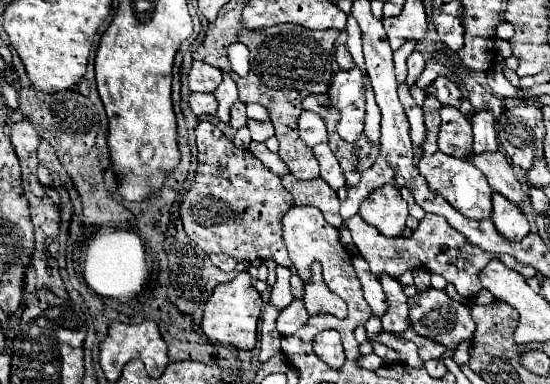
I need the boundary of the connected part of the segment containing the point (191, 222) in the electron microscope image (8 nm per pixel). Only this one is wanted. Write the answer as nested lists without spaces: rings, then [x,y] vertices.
[[[199,122],[195,138],[199,150],[197,174],[179,208],[185,234],[199,244],[223,272],[231,272],[237,262],[257,258],[291,264],[283,240],[281,218],[291,210],[293,194],[281,186],[281,178],[265,168],[249,150],[237,148],[211,122]]]

